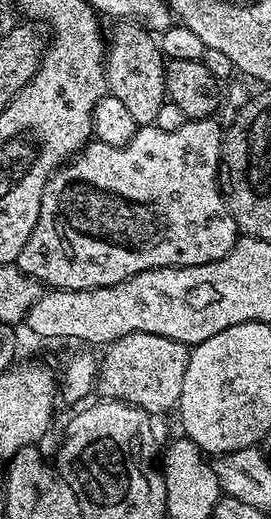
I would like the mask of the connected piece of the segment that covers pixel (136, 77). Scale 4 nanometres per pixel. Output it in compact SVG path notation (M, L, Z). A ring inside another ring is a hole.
M119 22L116 25L106 41L108 93L129 109L136 126L154 125L161 106L168 103L165 86L167 66L163 51L159 49L158 39L143 25L134 22Z

